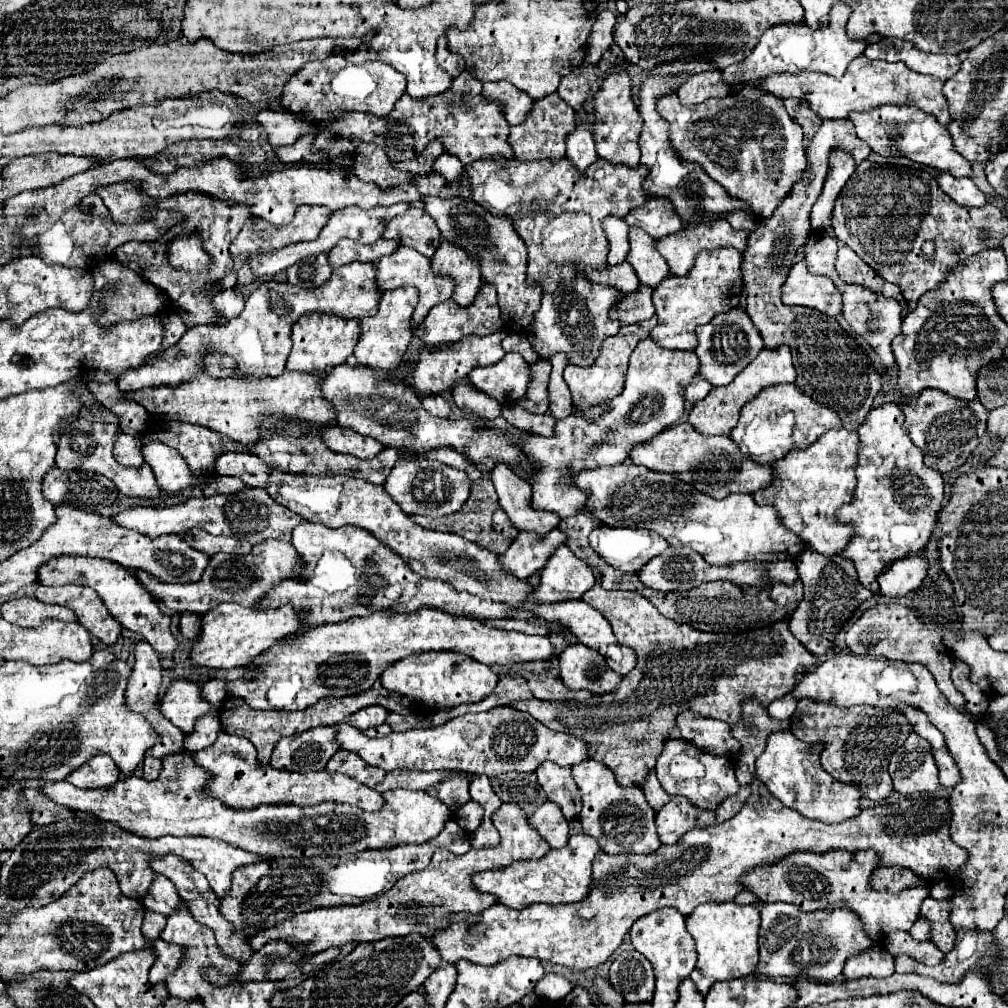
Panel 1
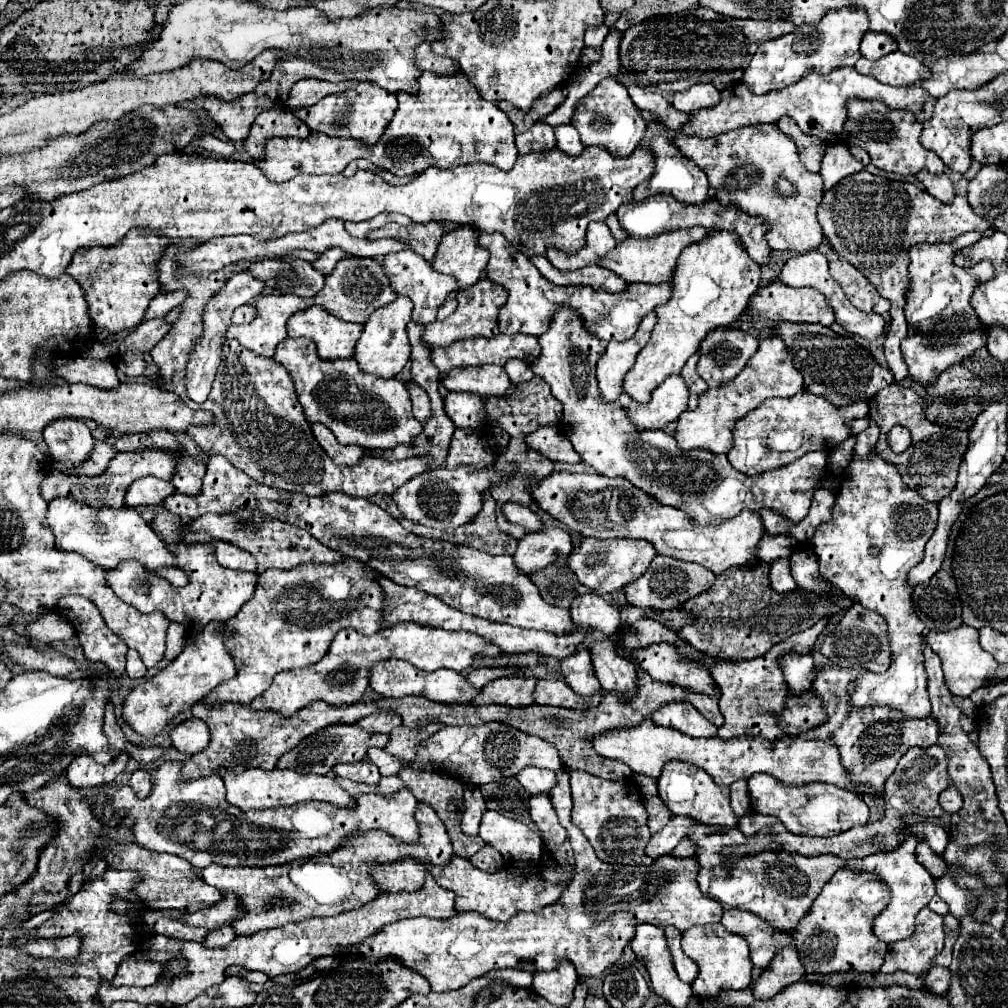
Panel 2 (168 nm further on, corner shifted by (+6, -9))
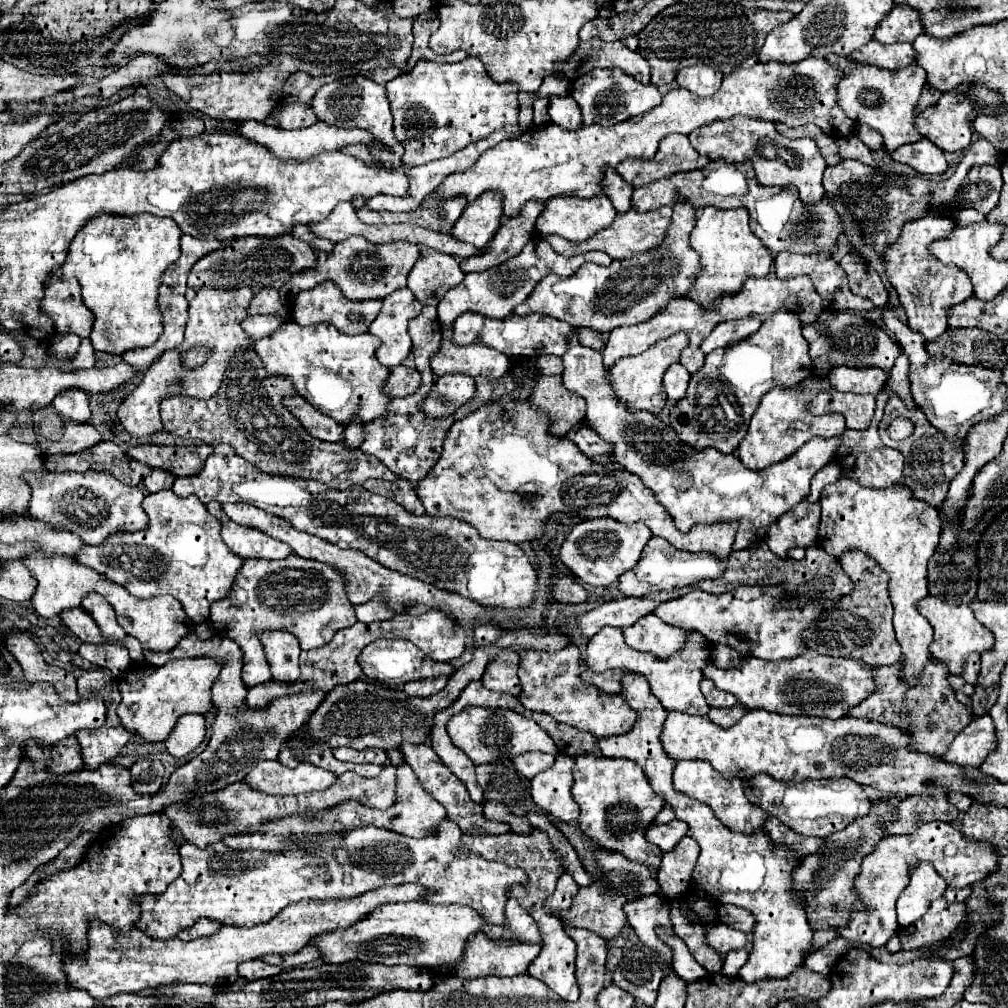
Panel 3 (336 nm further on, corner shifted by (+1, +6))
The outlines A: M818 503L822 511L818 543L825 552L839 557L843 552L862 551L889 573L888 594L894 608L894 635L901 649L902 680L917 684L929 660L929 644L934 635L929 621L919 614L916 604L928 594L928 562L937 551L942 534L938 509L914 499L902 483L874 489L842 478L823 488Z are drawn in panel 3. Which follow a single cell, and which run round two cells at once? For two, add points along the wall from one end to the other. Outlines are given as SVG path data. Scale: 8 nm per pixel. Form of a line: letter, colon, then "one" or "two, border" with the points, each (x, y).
A: one

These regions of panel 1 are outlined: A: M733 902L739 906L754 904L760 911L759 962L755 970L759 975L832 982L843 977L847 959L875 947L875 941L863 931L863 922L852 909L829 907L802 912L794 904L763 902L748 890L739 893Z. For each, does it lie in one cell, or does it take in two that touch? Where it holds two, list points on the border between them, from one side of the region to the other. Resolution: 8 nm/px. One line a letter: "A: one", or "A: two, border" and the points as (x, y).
A: one

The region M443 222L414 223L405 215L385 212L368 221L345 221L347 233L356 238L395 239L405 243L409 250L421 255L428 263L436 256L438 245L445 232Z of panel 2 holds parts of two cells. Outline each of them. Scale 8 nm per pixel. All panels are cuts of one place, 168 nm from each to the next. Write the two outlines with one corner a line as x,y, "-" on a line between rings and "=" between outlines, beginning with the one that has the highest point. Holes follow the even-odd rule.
385,212
376,215
373,219
368,219
368,221
345,221
344,228
346,228
347,233
356,238
367,238
368,233
372,230
383,227
390,222
396,222
402,226
408,226
411,223
411,219
405,215
396,214
395,212
=
390,222
372,230
371,233
368,233
367,239
371,239
371,241
395,239
400,243
405,243
409,250
421,255
426,262
431,264
436,256
442,235
445,234
442,227
443,222
411,222
408,226

